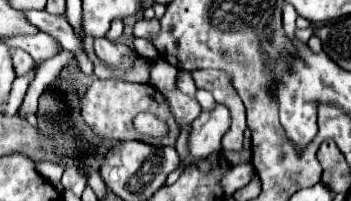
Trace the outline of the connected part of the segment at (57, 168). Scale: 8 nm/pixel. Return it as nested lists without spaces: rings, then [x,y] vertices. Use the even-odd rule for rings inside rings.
[[[48,161],[37,162],[35,163],[35,166],[38,173],[48,179],[51,183],[59,182],[64,172],[63,166]]]

